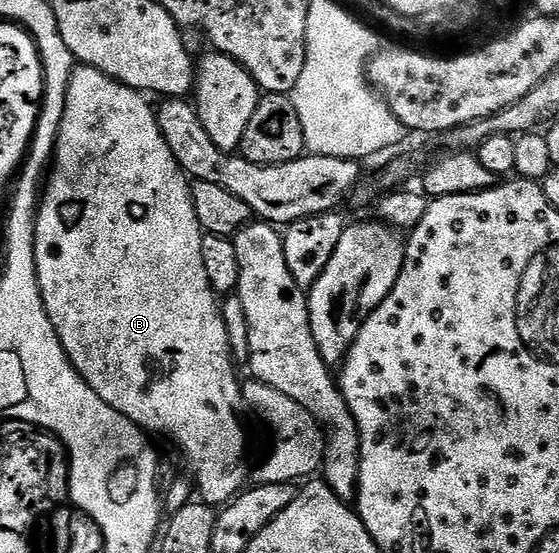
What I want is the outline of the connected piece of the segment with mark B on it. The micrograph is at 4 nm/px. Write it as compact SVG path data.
M77 65L70 76L70 84L66 88L66 104L62 112L62 124L60 131L56 137L56 148L54 151L54 166L56 162L56 171L49 173L46 178L46 185L42 190L42 197L38 202L36 212L36 275L38 276L38 284L42 292L42 300L44 307L48 313L50 324L54 324L54 332L58 336L58 340L62 344L62 348L66 352L66 356L70 360L70 364L82 376L82 380L86 380L86 384L90 384L90 388L94 388L94 392L98 392L98 396L102 396L102 400L106 400L106 404L110 404L110 408L114 408L118 412L122 412L122 416L126 416L130 420L134 420L134 424L138 424L146 432L156 434L169 434L182 449L188 453L188 462L192 465L192 474L196 477L196 486L200 489L199 497L207 502L213 508L223 507L232 501L237 494L245 489L246 483L250 478L250 466L244 463L244 449L248 446L248 438L244 435L244 422L240 419L240 409L245 409L246 403L242 393L241 383L236 383L236 366L234 355L230 348L230 340L226 332L226 324L224 323L224 315L222 313L221 303L218 301L217 295L212 292L212 285L206 276L206 268L202 268L202 240L205 233L198 224L198 216L194 212L194 204L192 203L192 187L187 174L181 170L180 165L174 160L174 152L170 152L170 144L166 144L166 140L162 136L162 132L158 128L158 120L156 119L156 110L144 98L136 86L127 86L118 80L114 80L110 76L106 76L98 68L93 66Z

